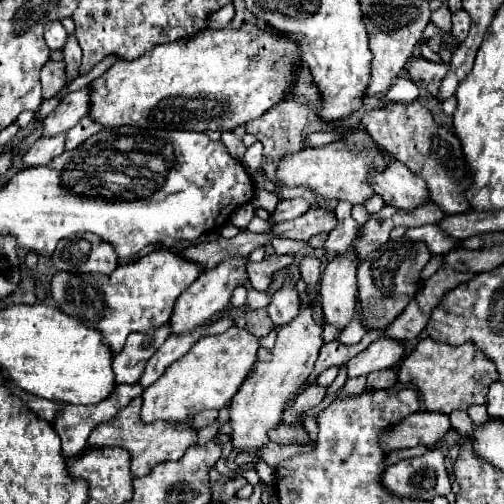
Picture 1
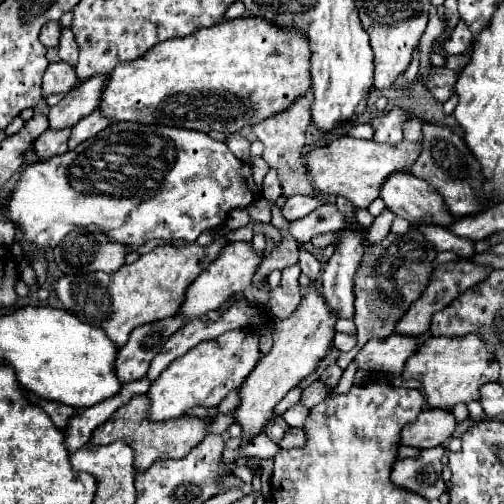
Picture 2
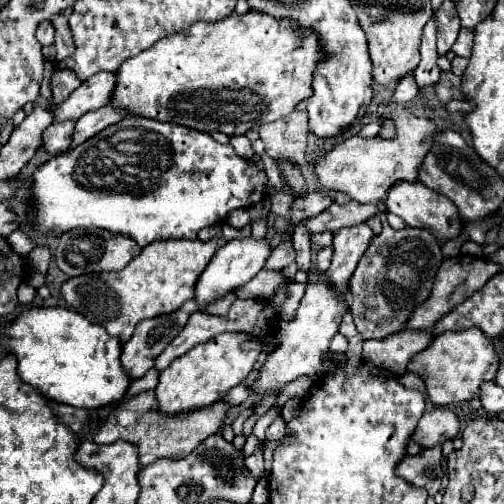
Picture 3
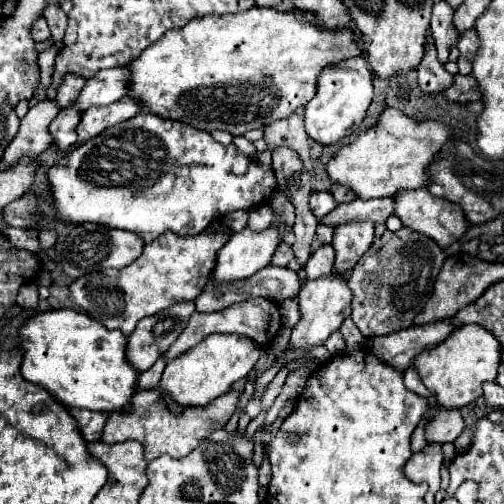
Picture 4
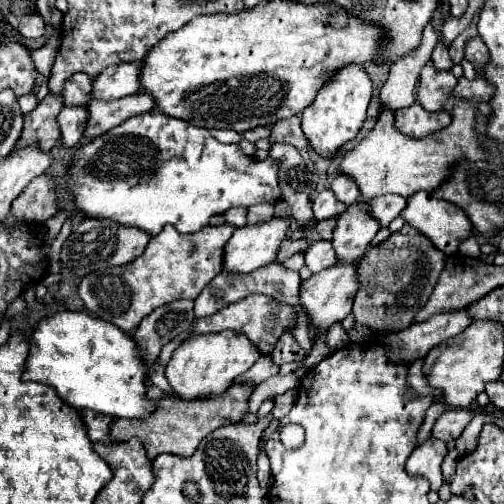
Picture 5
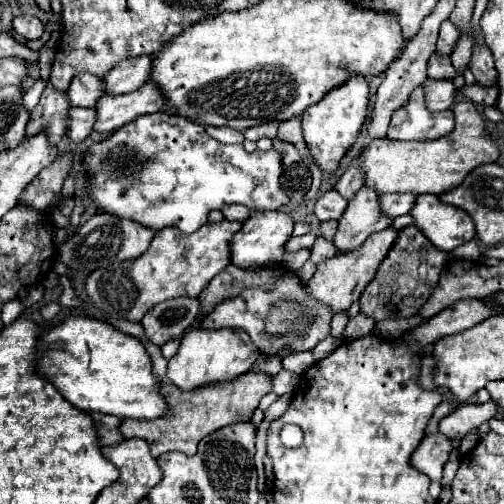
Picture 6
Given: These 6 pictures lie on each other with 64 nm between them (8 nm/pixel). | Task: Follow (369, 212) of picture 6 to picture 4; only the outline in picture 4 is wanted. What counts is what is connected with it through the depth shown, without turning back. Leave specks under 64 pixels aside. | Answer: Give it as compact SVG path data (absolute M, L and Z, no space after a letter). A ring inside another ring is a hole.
M352 222L336 226L332 240L332 246L336 250L334 272L346 276L356 266L356 260L360 260L360 256L370 248L372 240L374 240L372 222Z

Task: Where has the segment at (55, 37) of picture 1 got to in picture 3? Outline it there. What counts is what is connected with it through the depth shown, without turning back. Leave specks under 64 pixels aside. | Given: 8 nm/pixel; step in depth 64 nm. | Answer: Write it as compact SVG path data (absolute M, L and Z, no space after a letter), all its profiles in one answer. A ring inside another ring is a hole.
M42 22L36 30L36 38L42 46L52 46L54 44L54 26L52 26L52 22Z

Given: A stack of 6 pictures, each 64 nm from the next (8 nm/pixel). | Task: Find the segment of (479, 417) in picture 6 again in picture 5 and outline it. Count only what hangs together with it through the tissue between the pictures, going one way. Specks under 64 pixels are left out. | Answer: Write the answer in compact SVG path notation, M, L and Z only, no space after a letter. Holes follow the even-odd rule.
M458 408L456 410L446 410L436 420L436 424L432 428L432 438L442 440L442 442L452 442L462 434L462 430L466 428L466 424L470 420L472 420L472 416L470 416L470 412L466 408L462 408L462 410L458 410Z

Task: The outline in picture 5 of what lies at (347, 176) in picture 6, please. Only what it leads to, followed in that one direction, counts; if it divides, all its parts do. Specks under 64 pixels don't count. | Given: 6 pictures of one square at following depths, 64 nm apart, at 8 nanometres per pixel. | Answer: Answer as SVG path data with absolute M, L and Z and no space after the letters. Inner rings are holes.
M344 176L336 178L330 188L332 188L332 192L336 194L336 198L338 198L340 202L344 202L346 206L354 204L354 202L360 198L360 192L358 192L356 184L352 184L350 180L344 180Z

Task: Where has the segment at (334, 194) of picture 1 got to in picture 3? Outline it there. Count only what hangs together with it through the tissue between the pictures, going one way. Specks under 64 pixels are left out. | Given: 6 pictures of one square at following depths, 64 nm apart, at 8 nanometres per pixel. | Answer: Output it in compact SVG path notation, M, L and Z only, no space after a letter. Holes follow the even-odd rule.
M408 110L388 112L388 118L396 124L396 138L382 140L382 138L360 138L350 136L348 140L336 144L330 152L320 156L314 162L314 174L320 180L320 186L332 192L344 192L358 204L372 204L384 198L384 192L396 184L396 180L418 180L416 172L420 160L426 156L432 136L436 132L434 122L426 118L416 118Z

